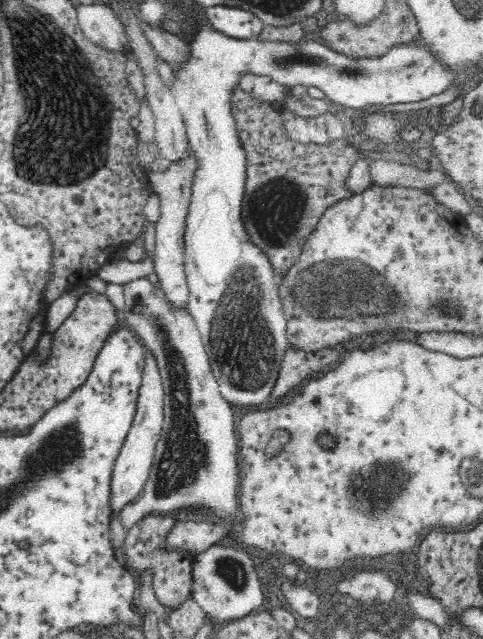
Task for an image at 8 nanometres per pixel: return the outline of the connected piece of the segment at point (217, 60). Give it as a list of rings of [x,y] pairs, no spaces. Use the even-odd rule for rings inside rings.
[[[195,16],[194,19],[190,17],[189,19],[191,26],[186,37],[195,52],[188,63],[181,65],[178,76],[183,78],[183,83],[182,87],[176,88],[176,92],[180,111],[182,111],[180,128],[193,145],[195,153],[199,155],[200,167],[195,178],[184,230],[184,269],[190,290],[189,302],[185,309],[191,314],[197,330],[203,336],[203,344],[205,344],[205,350],[209,352],[211,368],[213,368],[213,374],[217,376],[223,398],[241,414],[243,408],[249,408],[249,410],[263,408],[263,402],[269,398],[279,376],[282,365],[282,302],[278,293],[278,281],[273,275],[269,261],[247,238],[243,211],[246,155],[239,146],[235,122],[229,106],[229,94],[233,94],[233,89],[237,87],[237,78],[245,72],[270,76],[279,84],[297,88],[304,96],[317,97],[330,109],[341,110],[349,116],[355,116],[376,108],[399,109],[399,102],[417,102],[420,105],[417,108],[423,107],[425,98],[430,98],[435,104],[439,101],[441,92],[449,84],[449,72],[445,71],[439,63],[433,62],[433,57],[423,49],[423,46],[417,48],[417,46],[407,45],[405,48],[392,48],[387,56],[378,59],[353,60],[325,47],[318,38],[311,38],[313,42],[309,42],[309,38],[305,36],[307,30],[301,34],[303,38],[299,34],[297,38],[293,38],[293,34],[270,32],[259,39],[237,40],[213,30],[204,22],[203,17]],[[201,90],[204,94],[208,94],[209,99],[207,97],[203,99],[197,94]],[[235,276],[259,276],[259,278],[237,280]],[[229,290],[241,290],[241,292],[233,294]]]

